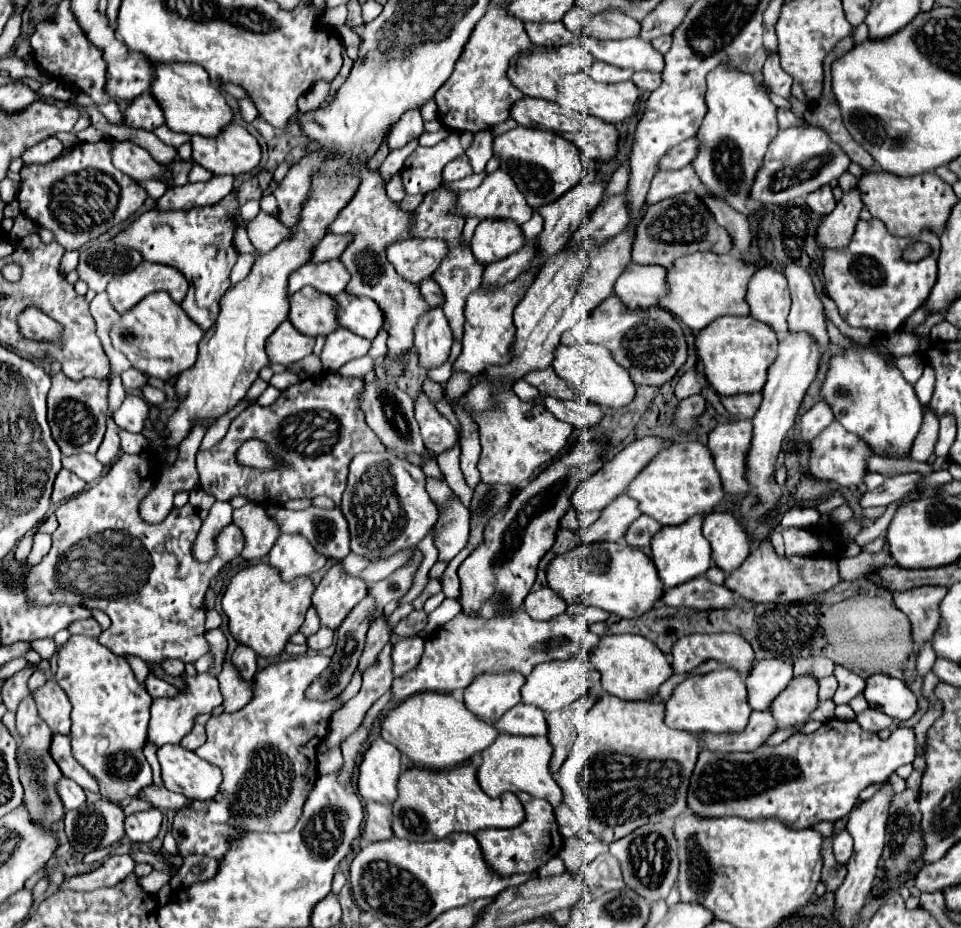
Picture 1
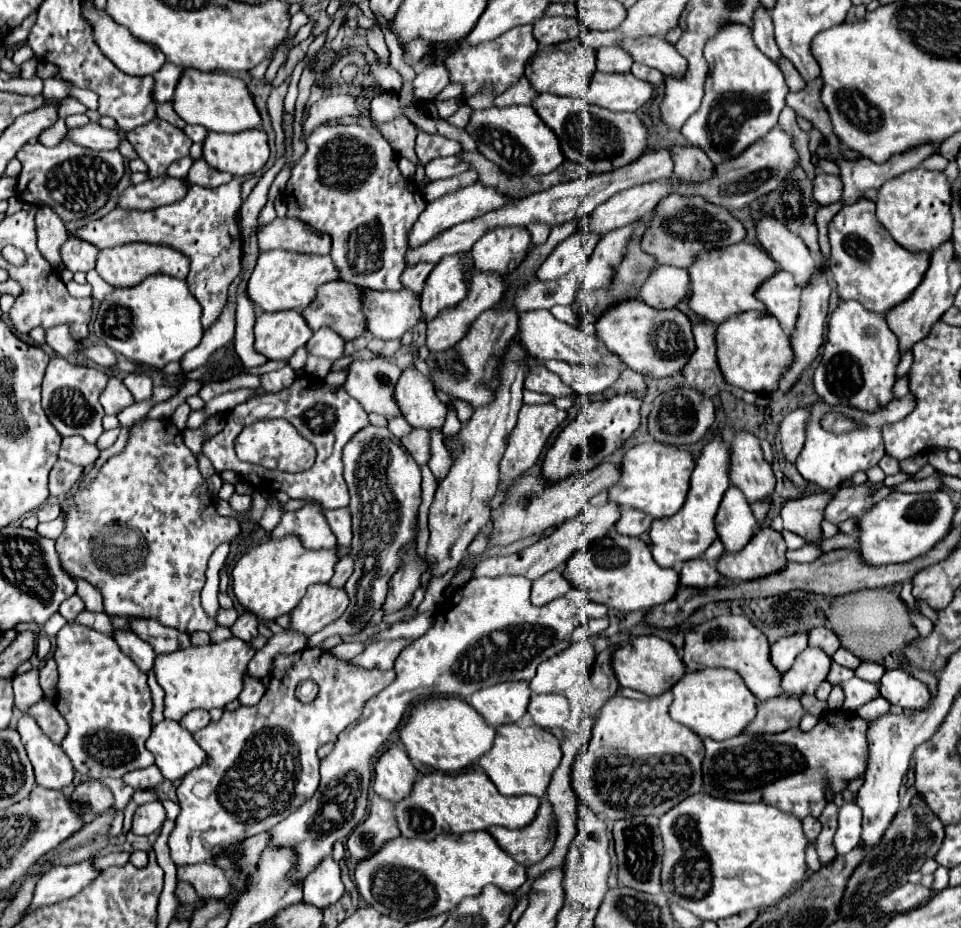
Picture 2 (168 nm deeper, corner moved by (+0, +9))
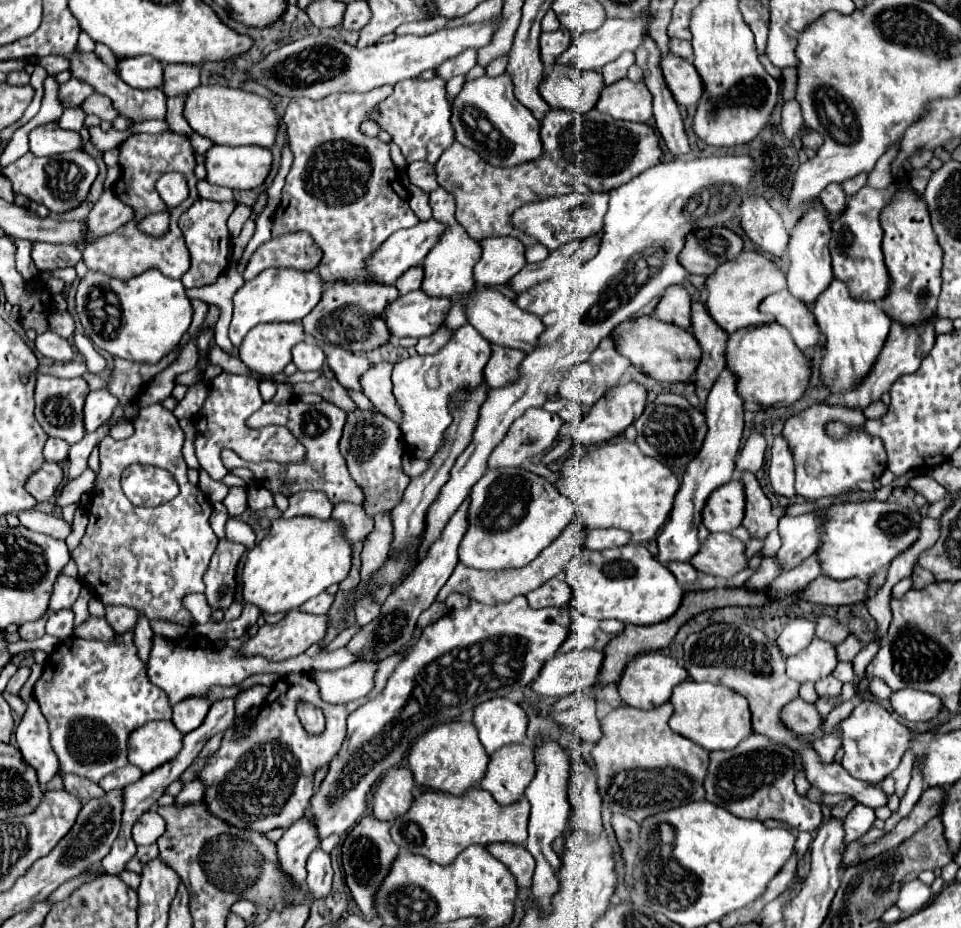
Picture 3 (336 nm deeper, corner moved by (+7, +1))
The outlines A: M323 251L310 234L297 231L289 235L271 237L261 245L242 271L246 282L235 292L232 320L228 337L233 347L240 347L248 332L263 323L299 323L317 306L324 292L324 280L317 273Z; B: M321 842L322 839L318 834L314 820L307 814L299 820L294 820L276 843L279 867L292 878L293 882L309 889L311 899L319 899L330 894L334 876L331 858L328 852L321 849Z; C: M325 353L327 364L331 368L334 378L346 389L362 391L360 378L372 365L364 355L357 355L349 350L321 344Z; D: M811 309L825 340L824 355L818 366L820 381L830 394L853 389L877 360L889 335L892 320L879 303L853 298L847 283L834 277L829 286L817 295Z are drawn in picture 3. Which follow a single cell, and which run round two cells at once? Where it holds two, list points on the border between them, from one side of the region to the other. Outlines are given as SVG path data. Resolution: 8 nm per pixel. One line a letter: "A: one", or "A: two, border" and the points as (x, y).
A: two, border (316, 271), (300, 271), (286, 267), (268, 268), (246, 281)
B: two, border (319, 847), (306, 859), (305, 868), (307, 875), (305, 885)
C: one
D: one

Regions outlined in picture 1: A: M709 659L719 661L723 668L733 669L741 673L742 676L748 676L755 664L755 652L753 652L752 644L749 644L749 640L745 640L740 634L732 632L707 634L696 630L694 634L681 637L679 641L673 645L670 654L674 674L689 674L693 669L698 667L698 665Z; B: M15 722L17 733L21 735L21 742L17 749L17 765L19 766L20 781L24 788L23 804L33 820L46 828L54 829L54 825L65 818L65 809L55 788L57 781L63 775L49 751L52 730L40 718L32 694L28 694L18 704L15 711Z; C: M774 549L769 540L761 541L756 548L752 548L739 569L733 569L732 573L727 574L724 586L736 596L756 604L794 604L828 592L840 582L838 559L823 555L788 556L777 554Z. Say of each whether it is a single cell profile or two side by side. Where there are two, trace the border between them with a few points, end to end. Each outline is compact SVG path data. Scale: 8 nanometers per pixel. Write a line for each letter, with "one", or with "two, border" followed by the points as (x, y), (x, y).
A: one
B: one
C: one

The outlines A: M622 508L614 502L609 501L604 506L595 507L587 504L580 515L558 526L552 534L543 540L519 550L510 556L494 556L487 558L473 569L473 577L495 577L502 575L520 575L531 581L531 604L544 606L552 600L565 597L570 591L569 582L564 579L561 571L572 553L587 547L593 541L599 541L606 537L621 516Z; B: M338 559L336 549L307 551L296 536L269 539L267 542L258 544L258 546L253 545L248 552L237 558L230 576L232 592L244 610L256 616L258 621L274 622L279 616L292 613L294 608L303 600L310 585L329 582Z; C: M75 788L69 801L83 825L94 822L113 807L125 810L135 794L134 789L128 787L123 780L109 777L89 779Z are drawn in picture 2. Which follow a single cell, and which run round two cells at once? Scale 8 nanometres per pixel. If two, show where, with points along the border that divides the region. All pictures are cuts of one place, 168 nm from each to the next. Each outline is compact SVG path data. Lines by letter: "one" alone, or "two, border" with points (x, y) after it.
A: two, border (561, 568), (552, 569), (531, 581)
B: one
C: two, border (98, 780), (111, 792), (114, 797), (114, 806)

